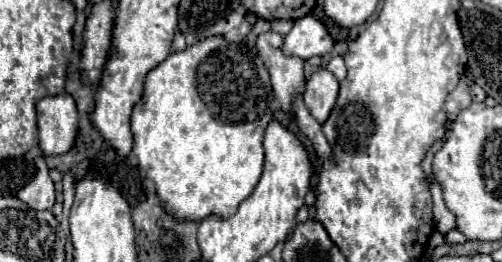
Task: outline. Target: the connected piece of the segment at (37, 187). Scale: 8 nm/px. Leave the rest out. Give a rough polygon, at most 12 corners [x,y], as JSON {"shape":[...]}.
{"shape":[[40,165],[18,199],[36,211],[52,209],[54,181]]}

